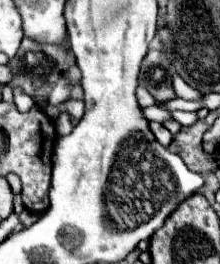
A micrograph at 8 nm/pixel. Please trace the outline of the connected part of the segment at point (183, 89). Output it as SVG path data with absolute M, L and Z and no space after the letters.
M180 75L172 77L172 87L174 87L176 97L180 97L180 99L200 99L202 97L202 93L196 91L194 87L190 87Z

